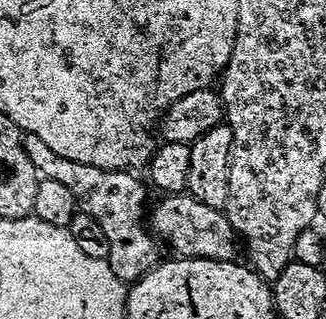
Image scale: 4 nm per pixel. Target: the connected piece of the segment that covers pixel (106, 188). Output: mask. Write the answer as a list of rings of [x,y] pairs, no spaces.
[[[24,134],[23,139],[24,151],[26,156],[30,156],[30,164],[34,164],[37,175],[66,184],[74,196],[79,213],[89,214],[98,220],[106,236],[108,263],[118,280],[125,284],[137,282],[147,270],[158,265],[162,258],[156,251],[158,242],[144,223],[144,201],[148,198],[149,187],[143,181],[140,183],[135,173],[127,170],[103,170],[90,164],[71,162],[66,160],[66,156],[58,156],[58,152],[51,150],[38,136]]]

